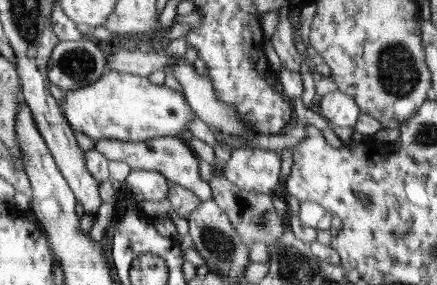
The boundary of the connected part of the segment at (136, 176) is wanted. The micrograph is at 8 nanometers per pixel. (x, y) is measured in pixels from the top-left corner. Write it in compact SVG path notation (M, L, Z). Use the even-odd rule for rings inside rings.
M130 171L126 177L126 191L132 193L130 198L139 201L161 201L168 197L170 180L156 171Z

